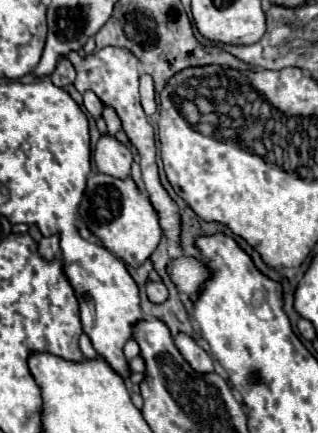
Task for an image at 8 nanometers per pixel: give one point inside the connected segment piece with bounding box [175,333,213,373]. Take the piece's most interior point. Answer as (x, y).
(197, 356)

